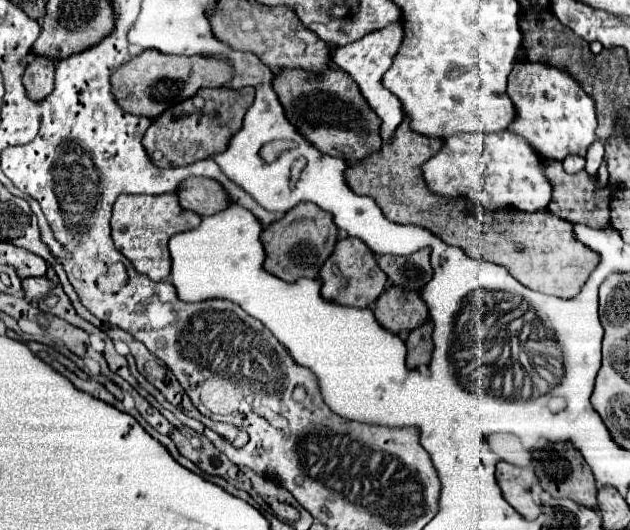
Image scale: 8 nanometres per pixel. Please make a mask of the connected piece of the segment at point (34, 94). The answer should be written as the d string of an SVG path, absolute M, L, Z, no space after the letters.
M33 57L23 75L23 85L27 89L27 97L33 101L43 101L53 91L53 61L47 57Z

